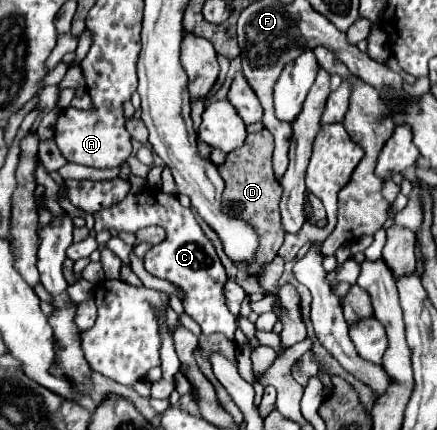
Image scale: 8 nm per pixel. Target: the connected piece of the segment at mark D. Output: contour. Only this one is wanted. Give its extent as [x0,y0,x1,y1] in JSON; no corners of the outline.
[217,129,285,275]

